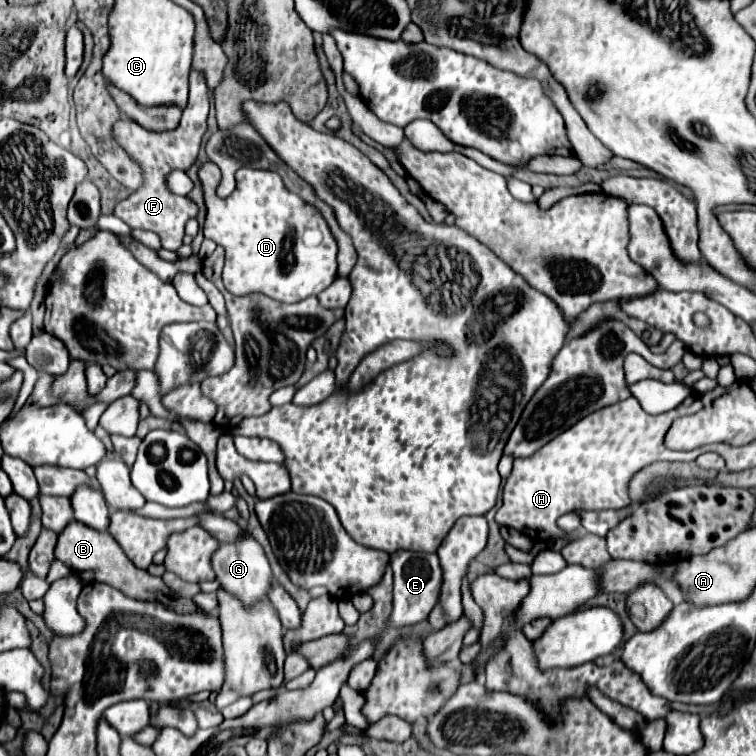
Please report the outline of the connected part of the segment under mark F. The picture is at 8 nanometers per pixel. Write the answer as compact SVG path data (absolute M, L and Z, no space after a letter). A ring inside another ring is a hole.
M192 71L190 73L188 103L184 107L182 119L180 119L180 123L178 123L176 129L164 131L164 133L156 133L156 131L144 129L142 125L138 125L136 121L126 119L126 117L122 117L120 121L116 121L114 127L112 127L114 141L126 151L126 155L134 163L140 165L142 177L144 177L142 185L130 197L126 197L124 201L120 201L114 207L112 213L116 217L120 217L130 227L154 231L160 237L162 247L168 249L168 251L174 251L174 253L182 247L184 225L186 225L186 221L190 217L196 217L198 207L190 199L174 197L166 189L164 177L172 169L186 171L196 161L196 155L198 155L198 149L200 149L200 141L202 141L202 135L206 131L206 117L208 117L208 85L206 85L206 77L200 71Z

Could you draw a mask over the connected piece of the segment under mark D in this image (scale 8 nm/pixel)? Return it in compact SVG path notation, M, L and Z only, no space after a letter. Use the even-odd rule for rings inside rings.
M212 161L200 165L198 177L208 209L202 231L206 239L212 239L226 251L222 279L232 295L262 293L280 303L296 303L324 291L336 279L338 247L326 221L312 205L290 193L280 175L242 167L236 173L236 189L228 199L214 195L220 175Z

